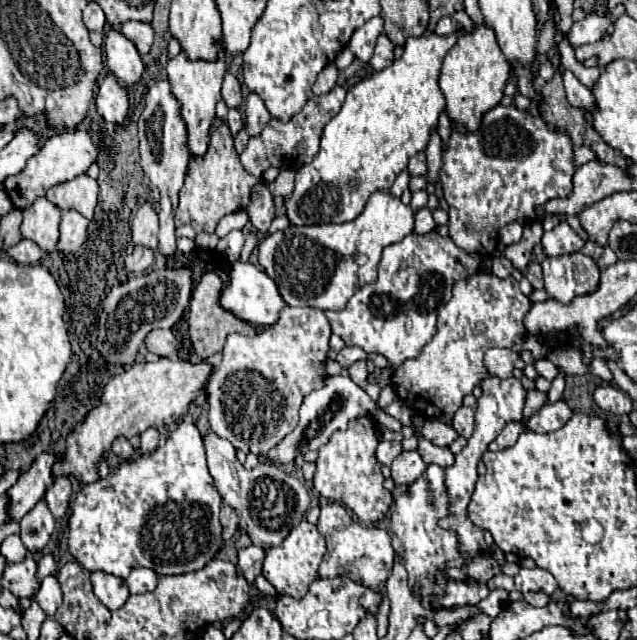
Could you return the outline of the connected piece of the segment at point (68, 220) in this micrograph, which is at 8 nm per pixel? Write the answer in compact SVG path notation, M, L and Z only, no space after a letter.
M64 211L62 223L60 223L60 241L58 249L62 253L74 253L82 247L82 243L88 239L88 225L90 221L80 215L78 211Z

